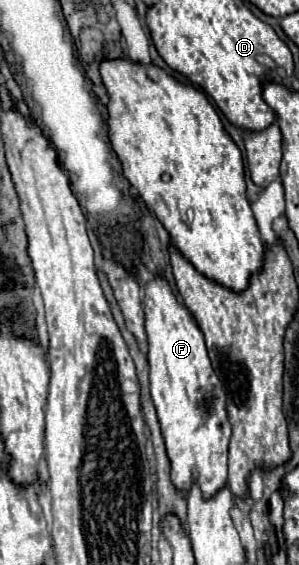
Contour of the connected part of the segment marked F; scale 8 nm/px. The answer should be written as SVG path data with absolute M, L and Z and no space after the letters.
M163 277L145 283L145 331L149 339L151 399L171 461L171 481L183 495L197 483L205 495L203 499L211 499L227 485L227 445L231 437L225 411L227 397L207 357L203 333Z

